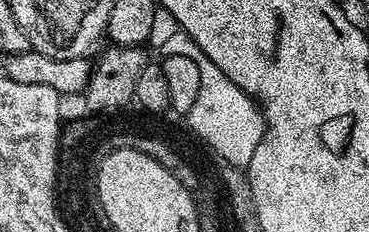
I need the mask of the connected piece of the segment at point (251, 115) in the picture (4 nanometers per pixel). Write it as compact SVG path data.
M175 32L164 42L165 55L187 56L198 64L200 74L200 86L198 87L198 97L194 100L194 108L186 116L188 126L205 142L207 149L211 153L217 154L222 159L229 161L230 164L247 168L258 144L264 139L266 127L264 125L264 116L256 100L251 98L243 86L234 84L218 64L214 64L200 51L198 44L183 32Z

